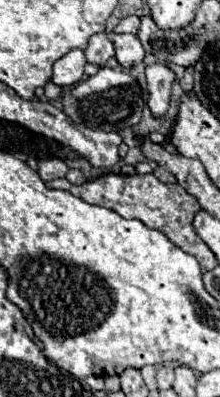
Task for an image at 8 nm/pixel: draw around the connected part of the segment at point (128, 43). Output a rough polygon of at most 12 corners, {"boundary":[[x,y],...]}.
{"boundary":[[109,35],[115,57],[123,67],[143,61],[145,51],[137,35]]}

